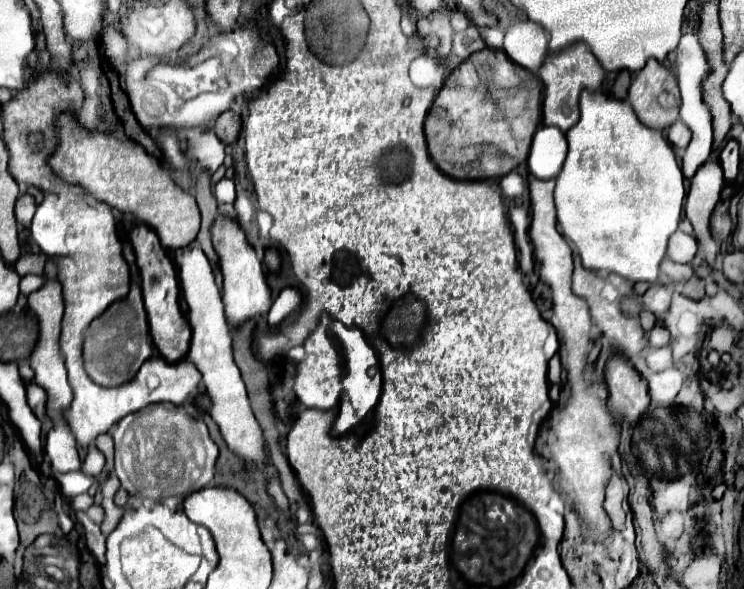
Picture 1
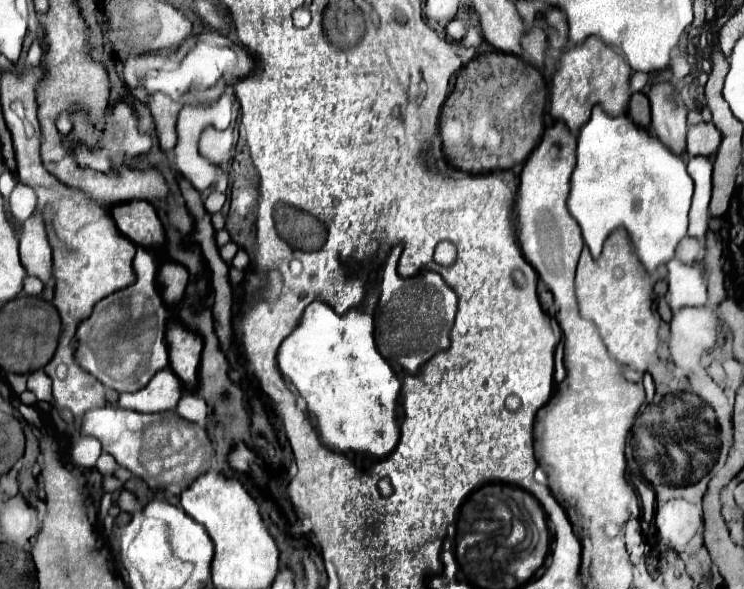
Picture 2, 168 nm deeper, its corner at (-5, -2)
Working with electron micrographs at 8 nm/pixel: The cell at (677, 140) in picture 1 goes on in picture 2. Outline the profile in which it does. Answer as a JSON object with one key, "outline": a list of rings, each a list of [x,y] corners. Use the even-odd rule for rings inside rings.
{"outline":[[[697,123],[689,127],[687,133],[687,153],[689,157],[715,157],[721,145],[721,131],[713,123]]]}

